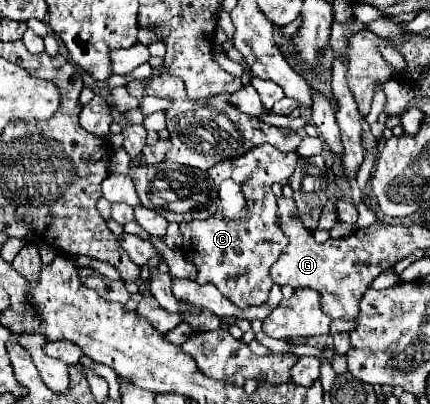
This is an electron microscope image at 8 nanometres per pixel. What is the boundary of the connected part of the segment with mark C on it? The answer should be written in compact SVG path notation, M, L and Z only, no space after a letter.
M270 144L252 148L240 158L226 160L208 170L216 184L216 212L206 220L182 222L184 236L182 254L198 268L198 284L214 284L224 298L238 308L260 306L268 300L272 288L270 266L286 248L286 236L276 224L278 204L272 184L290 178L296 162L296 152L280 152Z

